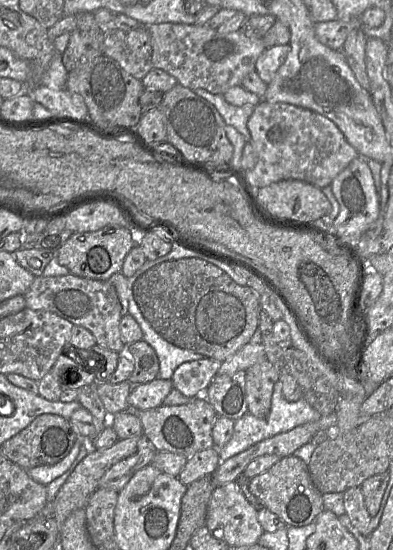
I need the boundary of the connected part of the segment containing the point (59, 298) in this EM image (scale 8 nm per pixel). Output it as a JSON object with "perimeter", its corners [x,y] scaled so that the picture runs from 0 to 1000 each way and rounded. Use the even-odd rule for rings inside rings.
{"perimeter":[[[183,498],[132,504],[107,500],[89,504],[61,542],[69,560],[132,567],[186,591],[219,596],[252,629],[295,642],[321,640],[303,598],[308,555],[293,525],[275,511],[219,507]]]}

